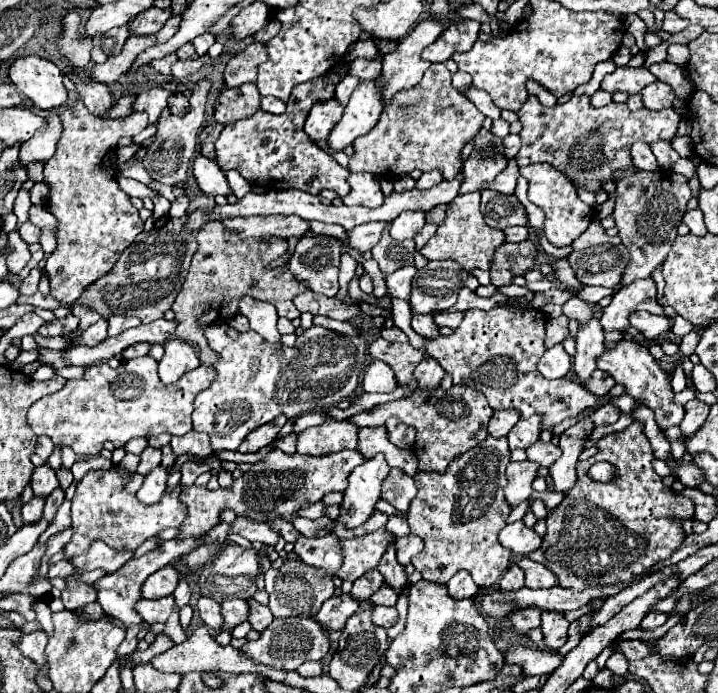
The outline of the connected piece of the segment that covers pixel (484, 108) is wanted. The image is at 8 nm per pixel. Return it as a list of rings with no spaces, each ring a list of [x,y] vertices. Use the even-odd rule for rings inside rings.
[[[469,85],[469,87],[465,89],[465,97],[467,97],[469,101],[473,101],[473,105],[475,105],[485,117],[489,117],[489,119],[499,119],[501,109],[491,101],[491,97],[489,97],[485,91]]]

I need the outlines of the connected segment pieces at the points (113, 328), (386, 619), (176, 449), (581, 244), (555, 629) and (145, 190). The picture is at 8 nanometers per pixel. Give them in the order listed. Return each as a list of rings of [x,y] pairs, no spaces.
[[[113,315],[109,317],[109,337],[117,337],[119,333],[137,327],[141,321],[137,321],[135,317],[121,317],[121,315]]]
[[[373,607],[371,611],[371,623],[377,625],[377,627],[383,627],[383,629],[389,629],[393,627],[397,621],[397,609],[389,609],[389,607]]]
[[[189,431],[183,437],[173,437],[171,447],[173,447],[173,453],[177,457],[185,455],[185,453],[197,455],[197,457],[207,457],[207,455],[213,453],[209,435],[207,433],[197,433],[197,431]]]
[[[593,219],[587,231],[581,237],[577,237],[577,241],[573,241],[573,249],[587,249],[587,247],[601,245],[601,243],[611,243],[611,237],[607,237],[601,221]]]
[[[543,611],[541,613],[541,631],[545,635],[545,645],[549,649],[559,649],[567,641],[567,627],[569,621],[563,613],[557,611]]]
[[[119,177],[119,179],[117,179],[117,183],[119,183],[121,191],[125,191],[129,197],[139,197],[139,199],[143,199],[143,197],[153,197],[153,195],[157,195],[157,193],[155,193],[155,191],[151,191],[147,185],[141,185],[141,183],[139,183],[139,181],[135,181],[135,179]]]

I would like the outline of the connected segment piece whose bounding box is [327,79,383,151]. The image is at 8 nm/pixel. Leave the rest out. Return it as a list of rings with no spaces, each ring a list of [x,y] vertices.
[[[361,81],[341,117],[341,121],[331,129],[329,147],[333,151],[343,151],[351,145],[357,137],[369,133],[373,125],[379,121],[383,111],[383,97],[381,97],[381,81]]]

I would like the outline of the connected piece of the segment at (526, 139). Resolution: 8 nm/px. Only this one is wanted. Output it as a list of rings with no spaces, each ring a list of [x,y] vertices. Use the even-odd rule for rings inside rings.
[[[529,95],[517,115],[523,125],[519,133],[521,149],[515,157],[517,165],[523,167],[531,163],[551,163],[571,181],[585,185],[589,191],[601,189],[601,181],[613,181],[613,173],[617,169],[631,165],[629,149],[635,141],[671,141],[681,121],[679,113],[673,109],[649,111],[643,107],[639,111],[629,111],[625,103],[609,103],[595,109],[587,95],[573,95],[567,103],[555,107],[543,107],[537,97]],[[591,175],[601,177],[591,179]]]

